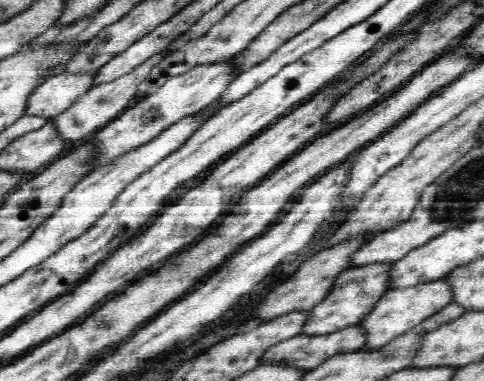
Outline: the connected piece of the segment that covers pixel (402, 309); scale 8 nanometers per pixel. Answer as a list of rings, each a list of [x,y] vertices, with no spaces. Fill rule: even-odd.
[[[439,279],[421,283],[417,286],[404,289],[391,288],[378,299],[370,311],[355,324],[364,334],[364,343],[362,350],[372,350],[385,346],[393,338],[415,330],[418,324],[427,320],[433,314],[437,314],[441,308],[445,308],[452,302],[452,294],[445,280]]]

